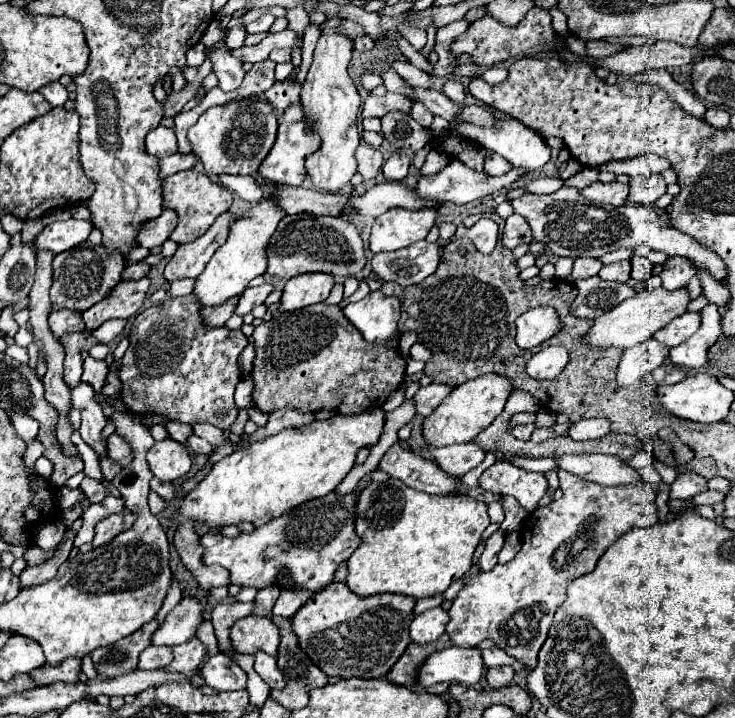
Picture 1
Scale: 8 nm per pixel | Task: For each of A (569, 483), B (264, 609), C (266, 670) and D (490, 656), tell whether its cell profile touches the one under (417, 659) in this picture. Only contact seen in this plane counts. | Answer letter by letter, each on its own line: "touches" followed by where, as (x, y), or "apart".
A: touches (449, 638)
B: apart
C: apart
D: apart

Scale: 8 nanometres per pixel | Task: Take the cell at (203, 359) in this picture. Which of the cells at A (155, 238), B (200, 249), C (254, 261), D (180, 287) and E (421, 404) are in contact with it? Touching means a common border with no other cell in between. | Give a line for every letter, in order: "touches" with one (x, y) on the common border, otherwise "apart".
A: apart
B: apart
C: touches (196, 300)
D: touches (179, 296)
E: apart

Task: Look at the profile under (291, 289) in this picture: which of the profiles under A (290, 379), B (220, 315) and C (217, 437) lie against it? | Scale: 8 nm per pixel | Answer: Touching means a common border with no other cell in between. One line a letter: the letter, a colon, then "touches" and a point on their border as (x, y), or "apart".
A: touches (301, 307)
B: apart
C: apart

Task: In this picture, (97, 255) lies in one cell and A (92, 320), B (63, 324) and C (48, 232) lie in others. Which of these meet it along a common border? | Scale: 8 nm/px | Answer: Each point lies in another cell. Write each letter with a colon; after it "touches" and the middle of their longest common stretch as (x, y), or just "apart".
A: touches (101, 299)
B: touches (67, 309)
C: touches (71, 247)

